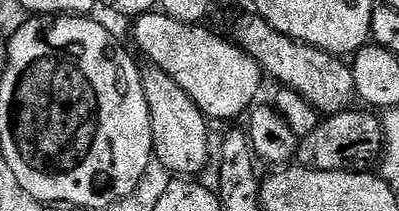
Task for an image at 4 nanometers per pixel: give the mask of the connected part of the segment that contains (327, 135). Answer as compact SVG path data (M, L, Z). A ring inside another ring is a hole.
M346 110L320 119L316 128L300 139L297 160L302 167L309 170L329 170L330 172L365 172L372 167L370 164L378 165L380 163L383 155L382 119L371 110L353 111Z

